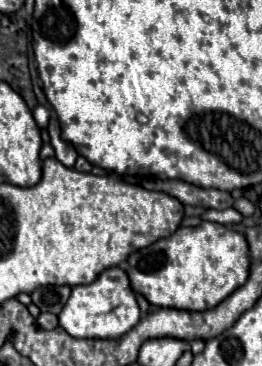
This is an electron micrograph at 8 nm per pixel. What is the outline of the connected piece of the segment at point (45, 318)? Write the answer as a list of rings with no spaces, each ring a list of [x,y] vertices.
[[[40,314],[36,318],[36,328],[40,330],[52,330],[58,326],[58,316],[56,314]]]

